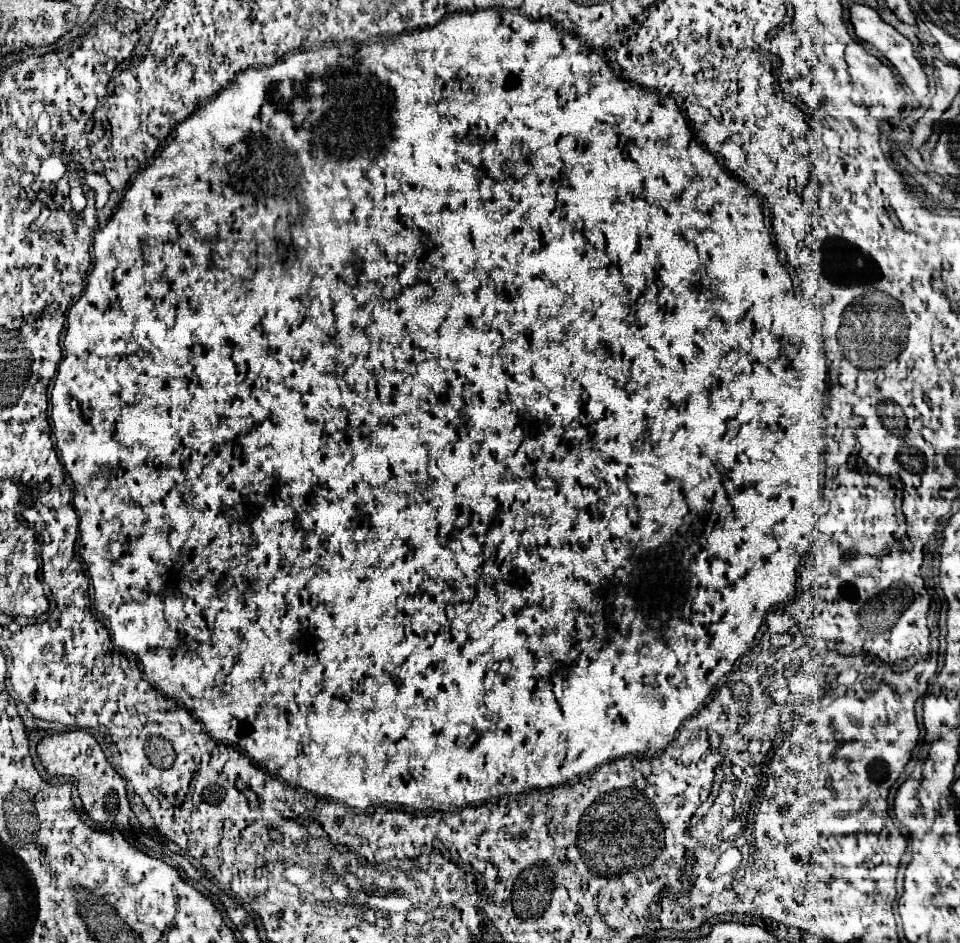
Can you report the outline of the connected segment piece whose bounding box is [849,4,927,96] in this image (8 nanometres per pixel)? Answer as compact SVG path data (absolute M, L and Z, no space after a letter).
M853 4L851 10L849 10L849 18L851 18L851 24L853 24L853 28L855 28L857 38L861 38L863 42L873 44L873 46L899 70L901 78L905 80L905 84L911 88L913 94L925 96L925 94L927 94L927 76L925 76L925 70L923 70L923 66L919 64L919 60L913 56L911 42L909 42L903 34L899 34L893 26L889 26L887 22L883 22L883 20L879 18L879 14L877 14L873 8L869 8L869 6Z

